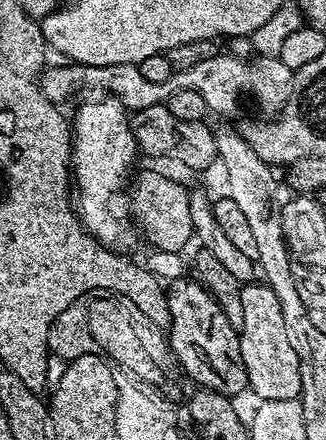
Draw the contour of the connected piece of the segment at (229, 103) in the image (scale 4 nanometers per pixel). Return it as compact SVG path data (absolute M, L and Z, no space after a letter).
M220 52L212 59L203 60L191 70L179 68L172 73L169 80L161 84L153 84L153 80L145 80L141 76L138 65L117 64L116 66L80 66L78 64L63 64L67 66L48 65L41 75L41 85L45 96L50 102L64 104L70 98L78 99L82 90L107 90L110 97L116 98L128 111L138 112L166 103L179 92L192 90L205 100L208 111L214 114L231 114L235 110L235 101L239 94L255 94L257 101L263 105L264 115L275 116L292 101L297 90L297 74L283 63L282 57L256 57L254 60L236 58L230 52Z

